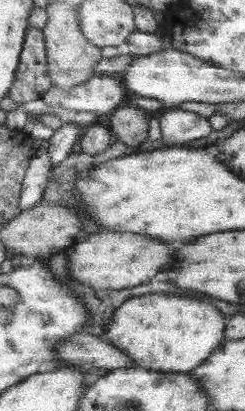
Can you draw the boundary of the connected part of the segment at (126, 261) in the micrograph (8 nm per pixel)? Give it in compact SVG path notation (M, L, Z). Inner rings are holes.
M102 230L90 234L74 244L67 263L67 270L73 280L94 290L125 290L141 286L155 274L165 272L174 259L175 248L158 238L133 232L111 232Z

